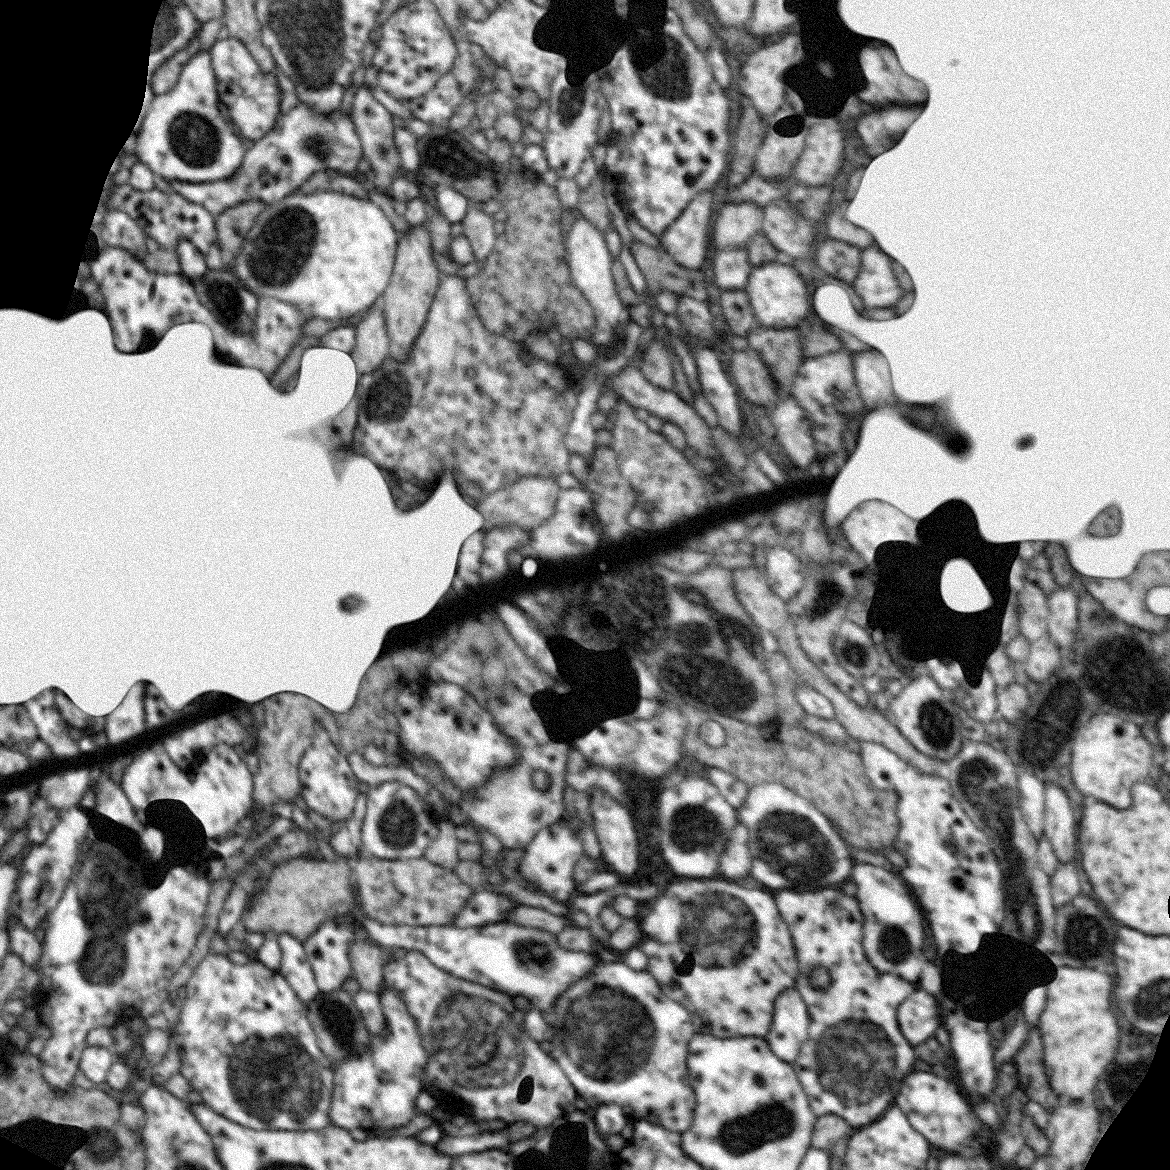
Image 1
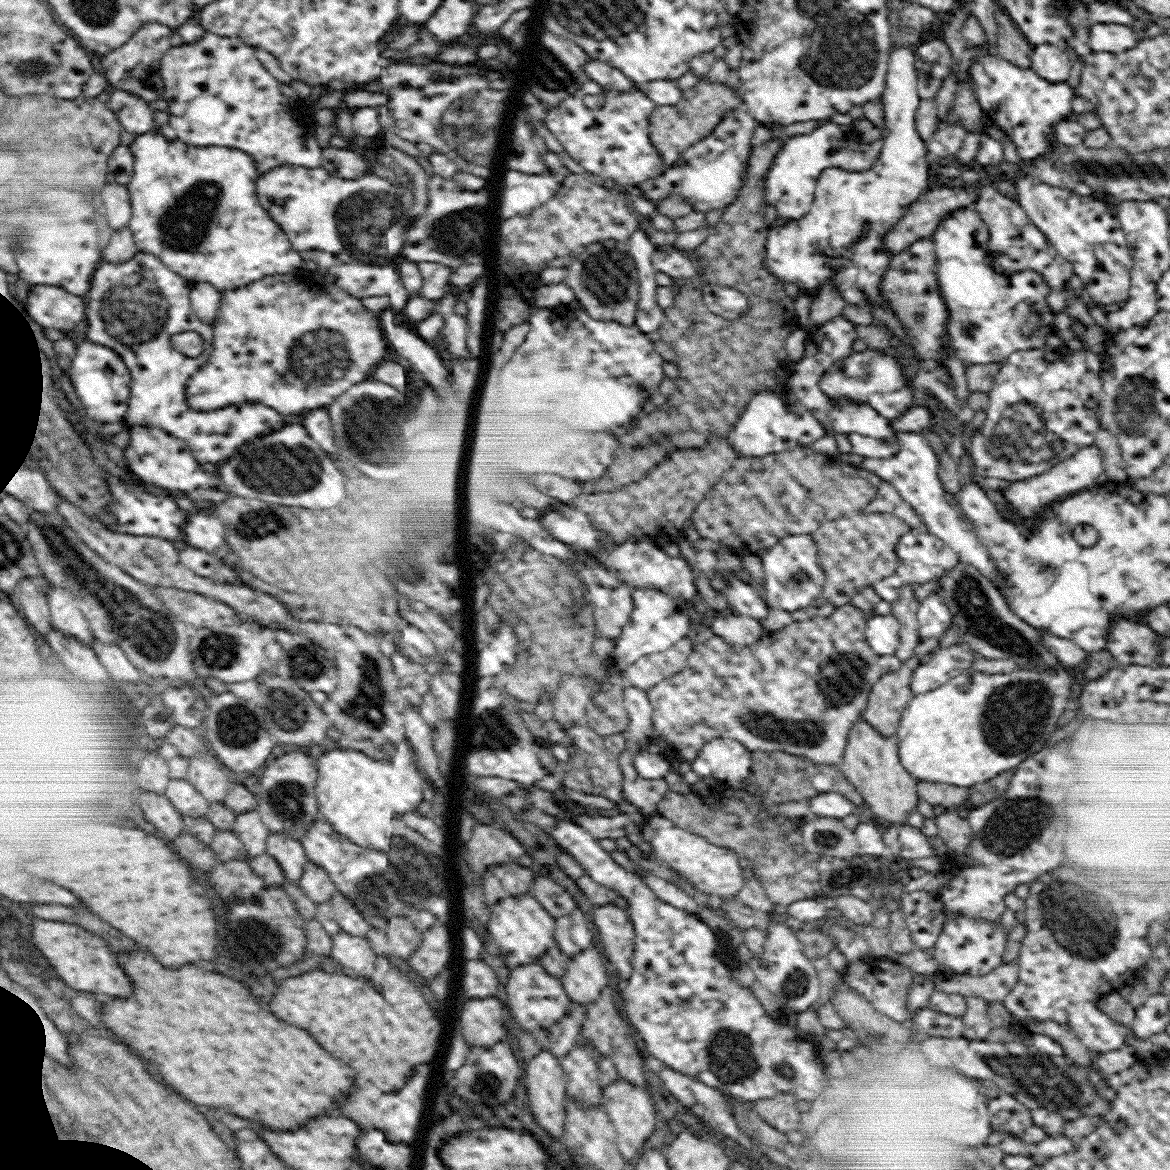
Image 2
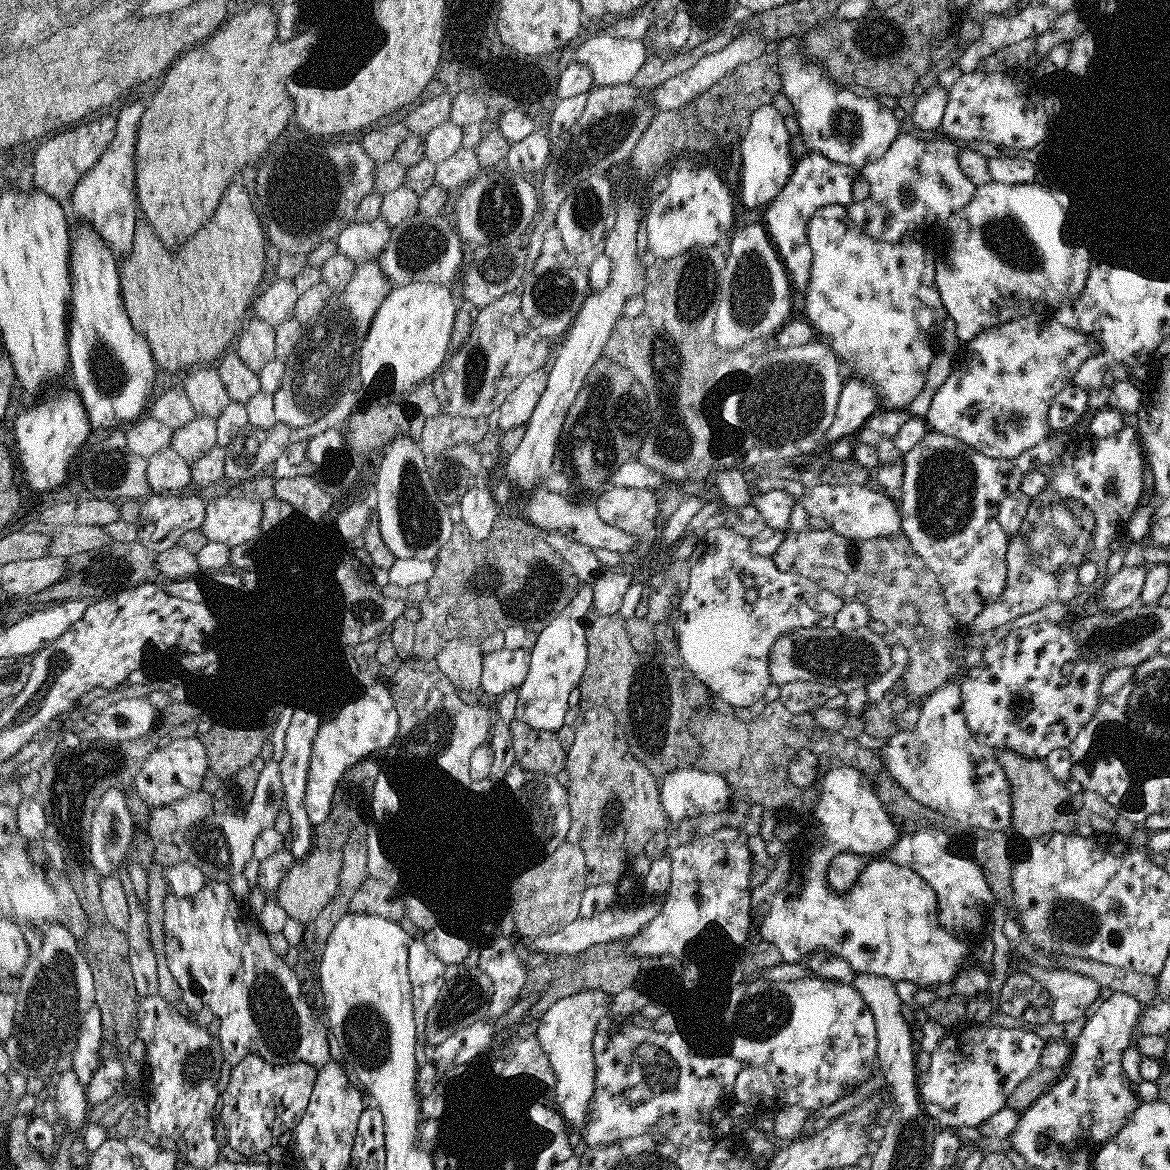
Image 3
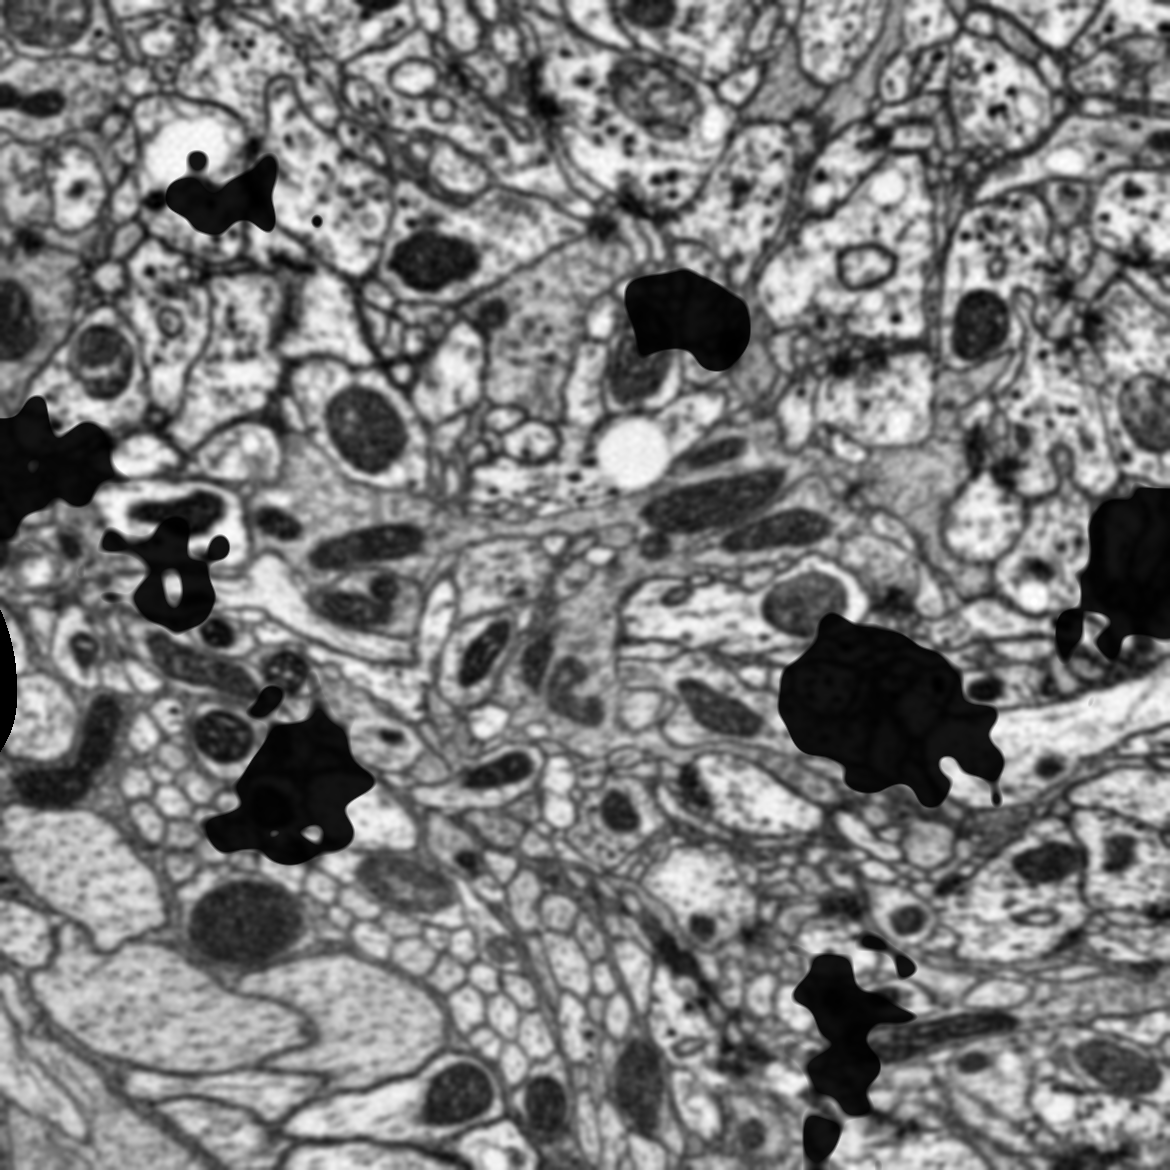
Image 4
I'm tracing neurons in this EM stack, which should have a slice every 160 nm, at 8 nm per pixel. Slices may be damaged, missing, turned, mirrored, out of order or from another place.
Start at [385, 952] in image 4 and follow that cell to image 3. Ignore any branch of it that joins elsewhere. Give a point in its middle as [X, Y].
[281, 299]

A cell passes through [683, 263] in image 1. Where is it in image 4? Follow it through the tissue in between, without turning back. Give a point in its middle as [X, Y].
[635, 967]

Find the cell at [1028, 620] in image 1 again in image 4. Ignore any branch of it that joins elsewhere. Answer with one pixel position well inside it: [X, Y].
[169, 799]

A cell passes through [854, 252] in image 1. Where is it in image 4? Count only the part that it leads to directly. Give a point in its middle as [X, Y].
[520, 988]

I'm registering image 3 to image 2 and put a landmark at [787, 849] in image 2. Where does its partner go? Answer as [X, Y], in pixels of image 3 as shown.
[267, 757]

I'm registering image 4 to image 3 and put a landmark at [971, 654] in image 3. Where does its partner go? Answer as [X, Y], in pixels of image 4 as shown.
[622, 207]

